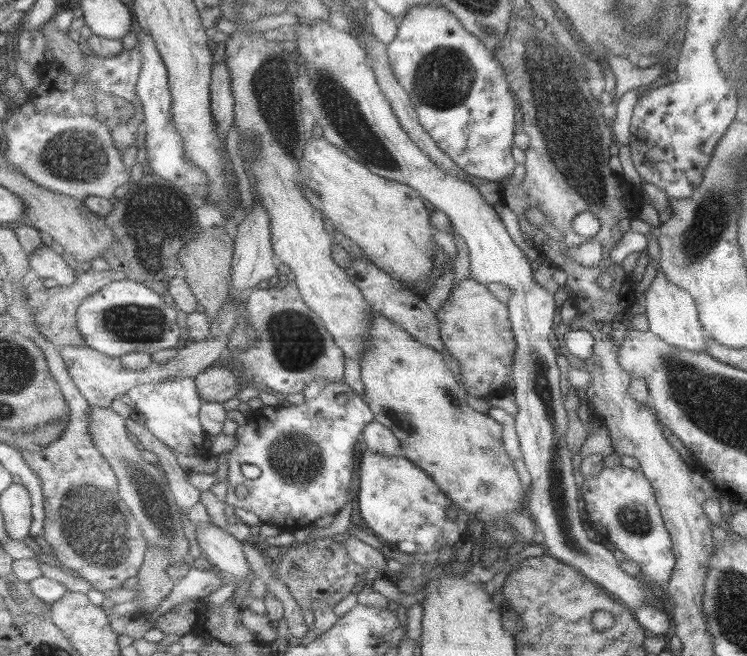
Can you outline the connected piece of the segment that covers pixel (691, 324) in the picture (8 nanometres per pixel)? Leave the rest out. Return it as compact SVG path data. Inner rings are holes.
M657 269L655 274L655 279L640 299L645 306L644 314L648 320L648 330L673 348L689 350L689 352L703 352L707 335L699 322L693 298L687 292L668 284L660 269Z

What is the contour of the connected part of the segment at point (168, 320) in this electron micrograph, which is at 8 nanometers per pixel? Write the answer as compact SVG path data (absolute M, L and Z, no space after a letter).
M124 279L111 282L86 298L78 310L78 325L91 348L119 357L130 371L144 371L153 364L153 352L179 349L186 342L186 332L177 324L177 311L149 285Z

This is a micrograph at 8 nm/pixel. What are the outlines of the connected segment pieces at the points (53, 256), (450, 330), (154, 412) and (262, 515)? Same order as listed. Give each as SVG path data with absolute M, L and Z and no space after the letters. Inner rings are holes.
M43 246L30 255L33 275L43 279L54 279L60 286L71 287L77 283L83 267L78 265L73 268L61 254L57 254L50 246Z
M468 277L457 284L436 314L441 323L441 339L459 365L464 392L475 397L504 393L515 352L507 304Z
M173 376L173 380L163 382L151 382L151 384L139 384L131 388L128 396L135 401L135 410L146 418L149 430L172 448L183 462L189 458L215 458L215 454L205 448L208 432L203 428L200 412L202 407L201 394L198 391L197 380L193 376Z
M319 378L303 390L303 396L305 402L295 406L282 408L278 405L267 405L260 410L249 411L246 424L235 431L237 446L221 454L227 459L229 470L226 504L254 513L263 523L273 525L281 532L295 534L311 523L315 524L319 518L327 514L338 515L345 508L347 491L355 476L355 446L359 444L365 428L376 420L368 400L347 384L346 380L337 382ZM339 394L347 395L347 402L343 405L337 404ZM243 464L256 465L262 471L261 476L257 479L245 478L241 472ZM239 486L249 488L246 498L240 498L235 492Z

